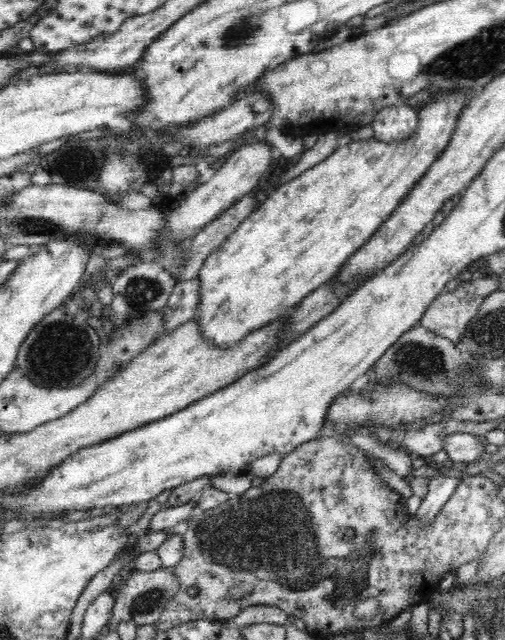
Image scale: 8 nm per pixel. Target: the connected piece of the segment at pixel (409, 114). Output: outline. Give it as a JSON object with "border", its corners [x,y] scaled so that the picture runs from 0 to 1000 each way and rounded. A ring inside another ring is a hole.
{"border":[[[806,163],[762,167],[741,183],[735,195],[741,213],[766,223],[802,220],[826,205],[828,177]]]}

